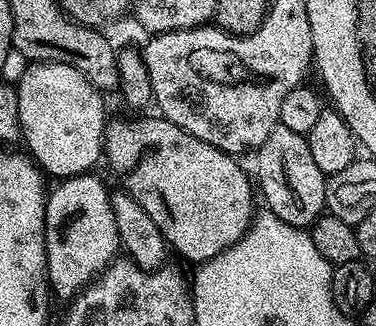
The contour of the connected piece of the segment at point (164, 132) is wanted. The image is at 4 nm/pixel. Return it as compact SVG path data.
M112 117L103 132L105 162L107 158L108 164L115 169L116 176L123 181L122 189L131 194L133 200L149 214L174 253L176 250L181 257L188 258L194 264L208 262L228 246L232 246L251 225L252 179L249 174L247 179L246 172L235 163L238 161L232 155L224 154L213 144L205 144L205 140L197 140L197 136L177 128L177 124L173 124L168 118L154 117Z

